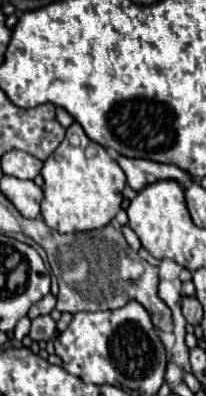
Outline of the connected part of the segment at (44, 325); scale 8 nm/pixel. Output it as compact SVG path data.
M42 315L42 317L36 317L32 321L32 329L30 329L30 337L34 341L48 341L56 335L56 323L50 315Z

